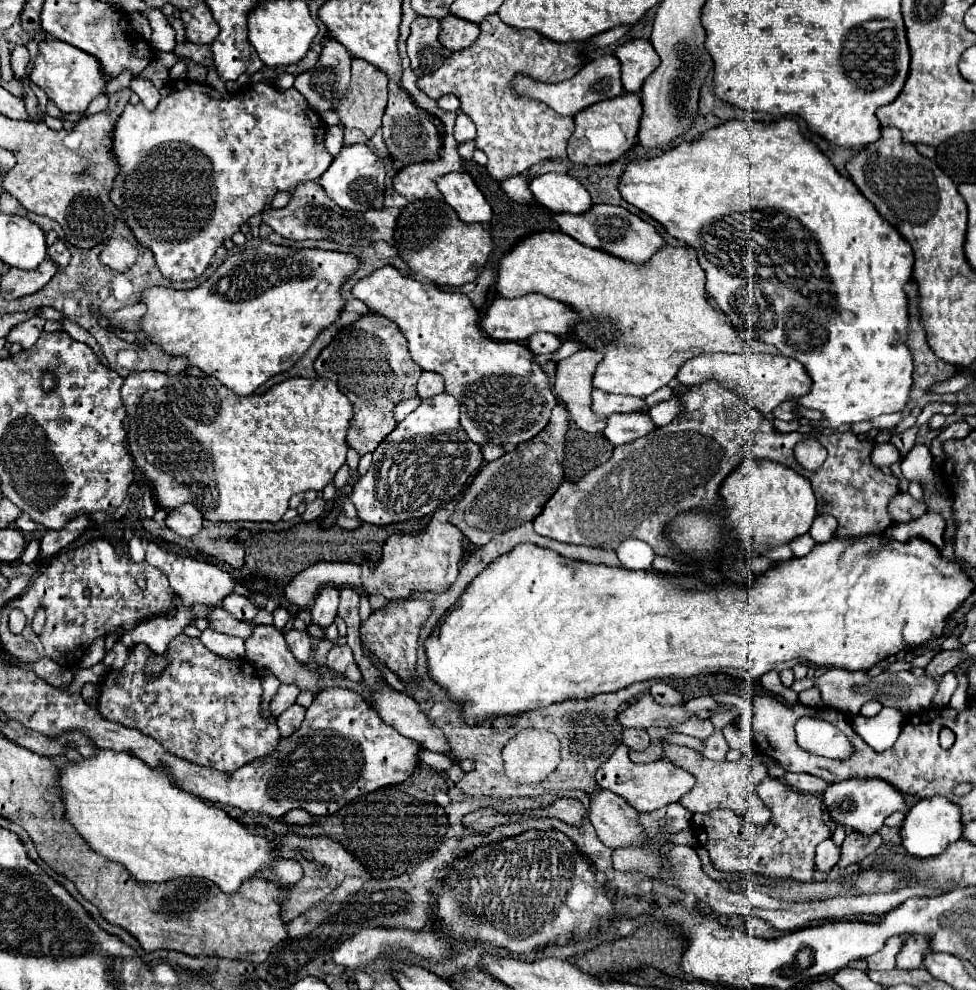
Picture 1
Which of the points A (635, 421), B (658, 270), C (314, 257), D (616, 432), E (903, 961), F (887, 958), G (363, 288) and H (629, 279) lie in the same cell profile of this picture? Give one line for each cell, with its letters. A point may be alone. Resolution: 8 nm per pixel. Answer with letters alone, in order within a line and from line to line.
A D
B H
C
E
F
G

